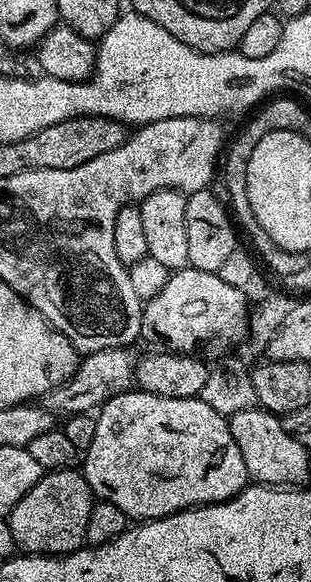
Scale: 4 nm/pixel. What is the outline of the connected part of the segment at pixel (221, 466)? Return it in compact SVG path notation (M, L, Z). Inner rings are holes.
M133 388L123 394L115 394L108 399L103 406L99 407L95 415L96 427L94 428L94 440L88 445L83 455L84 466L82 473L84 479L90 484L93 495L97 499L113 502L122 508L132 520L147 520L149 518L164 518L167 514L176 514L179 510L186 510L190 506L204 506L209 502L224 502L227 498L240 493L245 486L249 485L250 479L246 472L246 464L242 460L242 452L238 452L238 444L234 444L234 436L228 427L229 419L219 414L210 404L206 404L198 396L195 398L167 398L157 394L148 394L145 390Z

